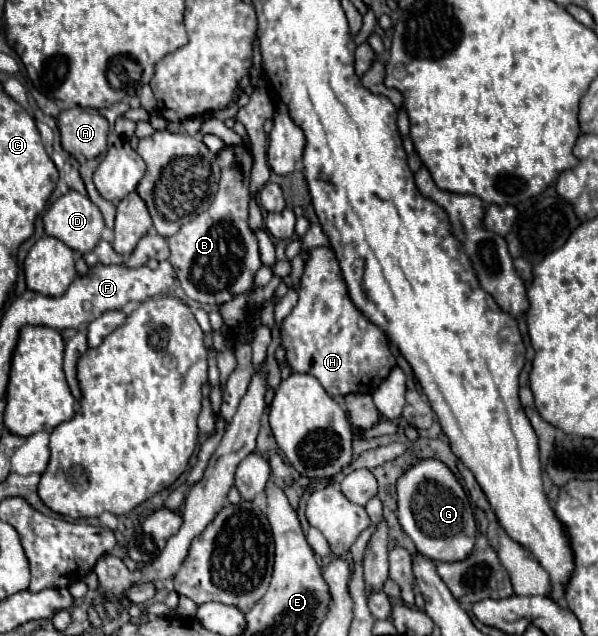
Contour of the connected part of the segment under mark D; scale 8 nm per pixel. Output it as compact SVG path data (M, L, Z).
M69 191L67 195L61 195L47 209L47 213L43 215L43 227L45 227L45 233L49 237L55 237L55 239L63 241L67 247L71 247L79 255L87 255L99 243L105 223L103 223L103 217L101 217L99 209L89 201L89 197L83 197L77 191Z

